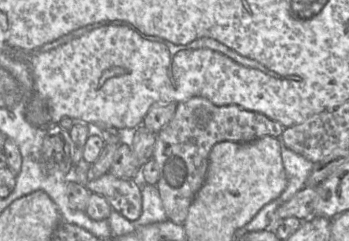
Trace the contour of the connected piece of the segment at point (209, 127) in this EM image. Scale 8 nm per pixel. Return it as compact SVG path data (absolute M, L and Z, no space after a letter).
M192 97L179 102L173 118L157 134L152 158L155 160L159 179L156 184L166 215L172 222L182 225L197 192L205 182L209 167L209 155L213 146L222 141L251 142L264 136L280 138L284 127L262 113L237 105L217 106L204 97Z

